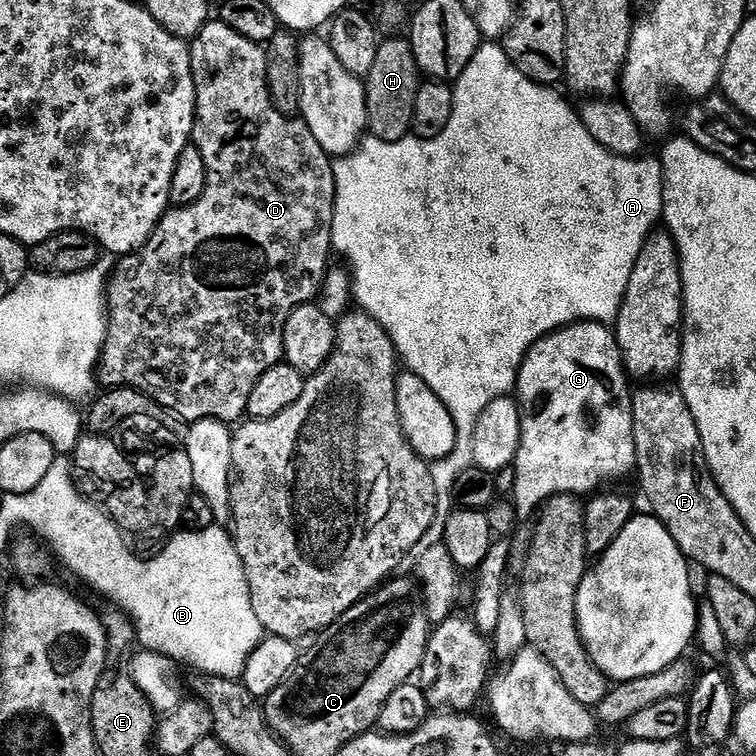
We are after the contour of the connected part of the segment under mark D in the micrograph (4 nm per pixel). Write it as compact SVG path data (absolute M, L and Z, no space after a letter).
M209 22L204 25L204 29L199 32L191 41L190 47L192 49L192 73L194 74L194 86L196 87L196 127L194 129L194 146L202 154L202 162L206 162L206 190L202 190L202 198L198 198L198 202L188 204L184 208L175 206L169 207L168 211L161 216L160 221L156 223L156 229L152 232L143 248L135 254L129 254L119 261L120 265L115 265L114 271L111 273L110 279L106 285L106 315L108 317L108 332L122 332L128 326L134 326L134 330L128 330L128 340L162 340L164 352L156 352L148 358L148 362L144 364L144 376L148 376L150 380L142 380L141 392L145 392L147 396L152 397L161 408L167 410L173 417L181 416L184 422L191 422L194 420L220 420L223 424L232 426L237 423L247 413L248 398L252 393L253 386L260 375L268 368L274 367L276 364L284 360L284 323L286 318L298 307L299 304L311 304L321 295L325 279L330 271L328 265L328 252L333 251L332 246L332 207L336 204L336 183L332 174L332 163L327 152L322 150L322 146L318 146L318 142L314 139L314 134L310 134L310 130L306 126L306 122L302 118L295 118L291 120L288 116L283 116L279 112L277 105L274 103L272 93L268 91L268 53L263 47L254 42L250 42L250 38L242 38L242 34L238 34L234 30L230 30L230 26L221 24L219 22Z

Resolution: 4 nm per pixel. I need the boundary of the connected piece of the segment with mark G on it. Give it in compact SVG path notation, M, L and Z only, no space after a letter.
M577 322L566 328L558 328L536 341L524 355L524 361L520 364L520 371L516 374L514 396L520 406L520 445L516 451L514 467L514 490L511 499L514 501L517 513L528 511L535 513L551 496L573 495L583 497L583 492L592 494L597 491L607 480L620 480L623 476L631 477L636 467L636 451L634 450L634 438L632 437L632 397L630 395L629 379L626 377L620 349L616 347L616 338L613 329L604 322Z

